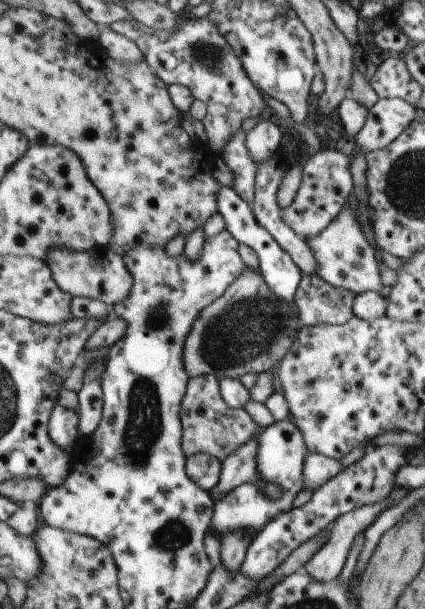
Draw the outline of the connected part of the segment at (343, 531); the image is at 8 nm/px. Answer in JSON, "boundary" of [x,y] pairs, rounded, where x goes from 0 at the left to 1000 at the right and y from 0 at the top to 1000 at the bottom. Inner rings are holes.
{"boundary":[[[908,819],[889,828],[856,829],[800,846],[776,865],[772,888],[732,915],[713,936],[753,956],[798,947],[831,882],[882,856],[887,846],[906,837],[906,826]]]}

